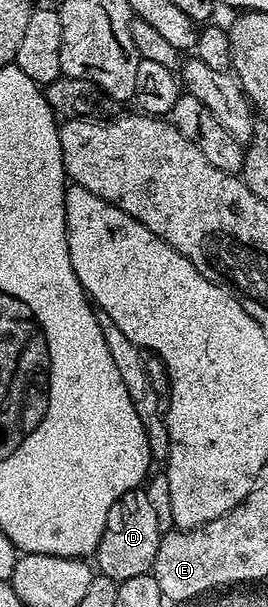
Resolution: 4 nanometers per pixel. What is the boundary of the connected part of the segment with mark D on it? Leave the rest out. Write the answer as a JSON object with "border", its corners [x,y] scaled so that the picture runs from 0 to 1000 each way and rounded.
{"border":[[[526,804],[478,807],[429,830],[414,830],[384,883],[362,898],[358,937],[433,960],[489,956],[489,949],[560,944],[578,929],[578,916],[593,909],[608,868],[586,855],[586,840],[571,835],[567,824],[534,809]]]}

